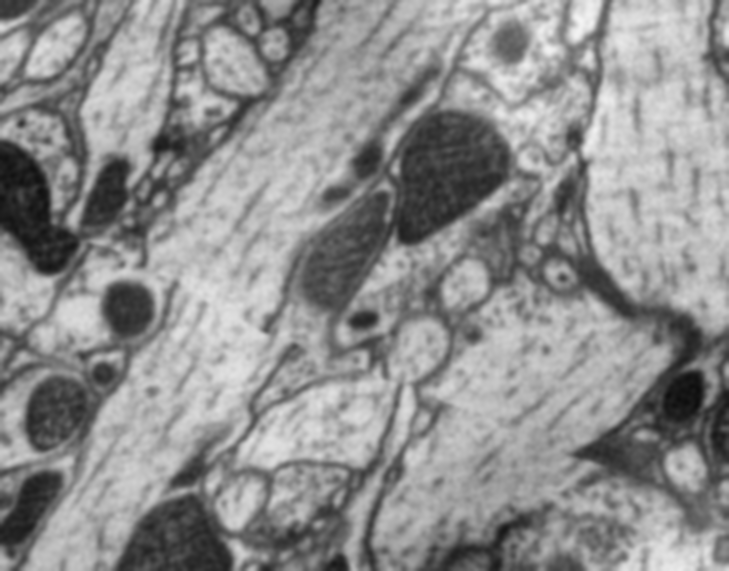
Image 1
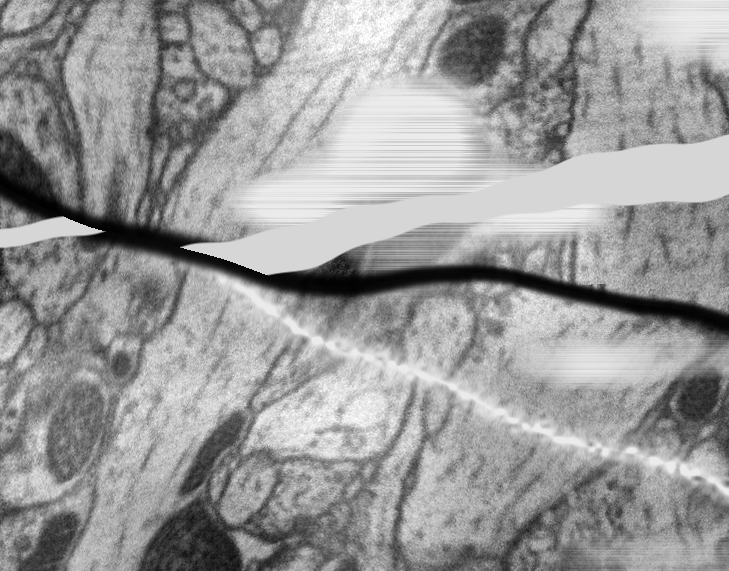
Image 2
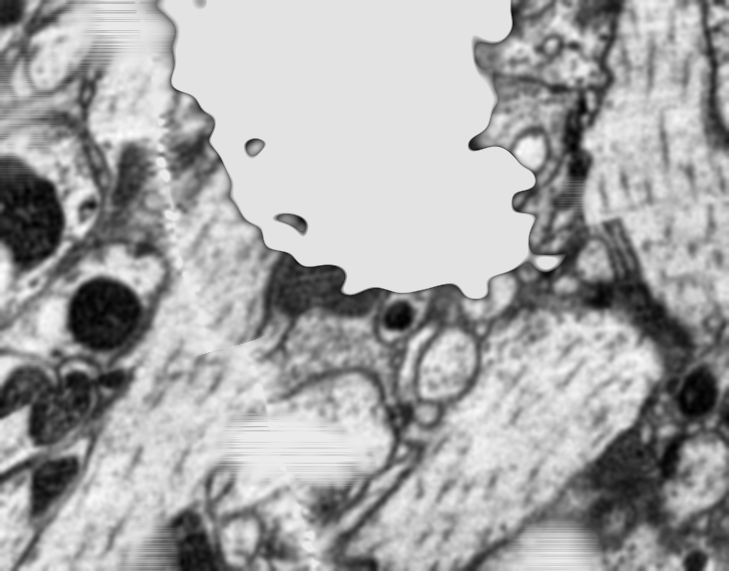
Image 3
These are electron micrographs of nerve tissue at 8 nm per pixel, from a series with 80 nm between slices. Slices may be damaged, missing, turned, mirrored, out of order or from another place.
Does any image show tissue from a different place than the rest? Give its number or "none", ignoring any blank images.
none

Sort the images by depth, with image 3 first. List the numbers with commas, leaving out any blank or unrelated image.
3, 1, 2

